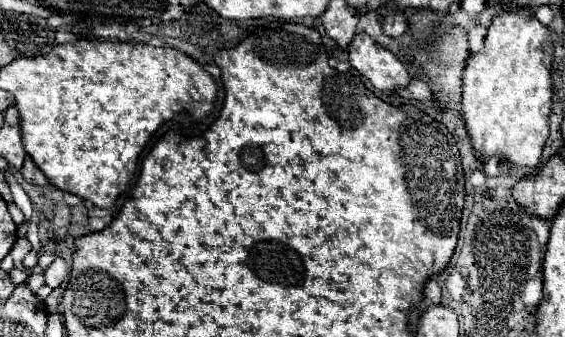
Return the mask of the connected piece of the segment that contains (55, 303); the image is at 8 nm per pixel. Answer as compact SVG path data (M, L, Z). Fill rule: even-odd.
M55 288L52 290L50 295L43 301L45 309L49 314L58 312L59 309L59 298L63 290L61 288Z

